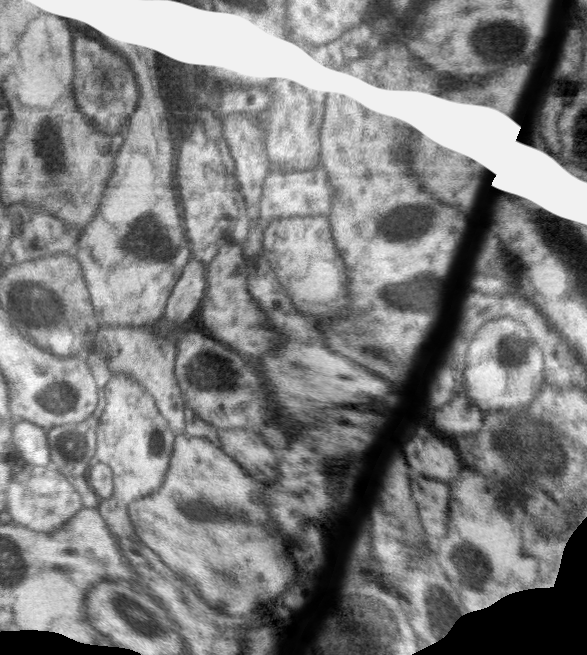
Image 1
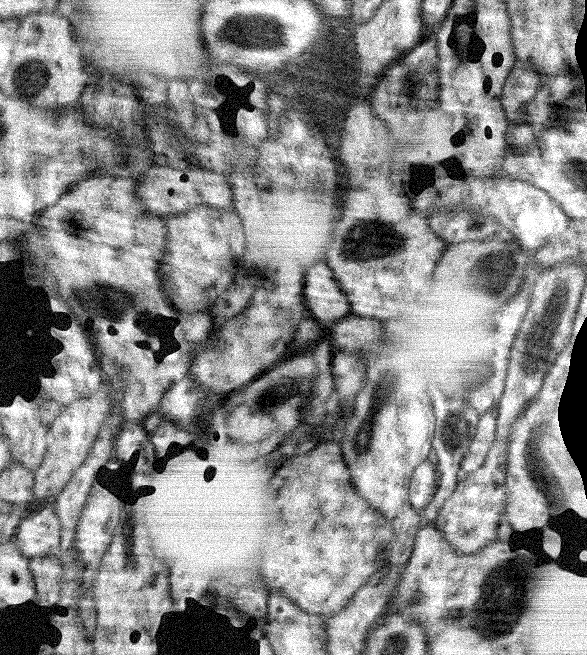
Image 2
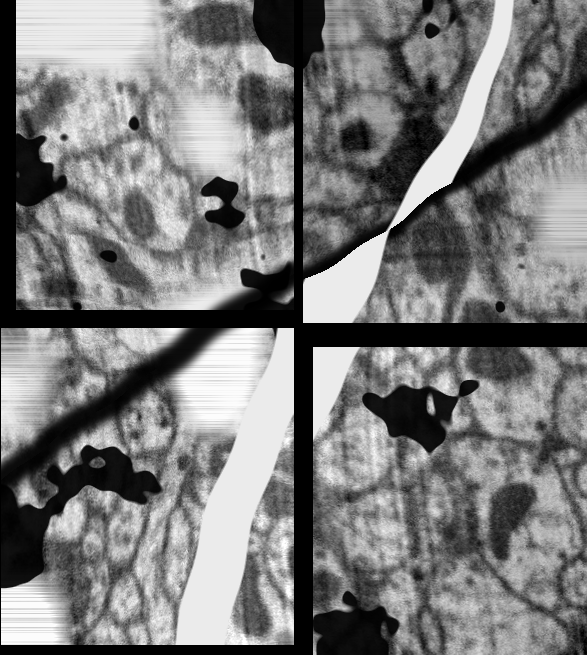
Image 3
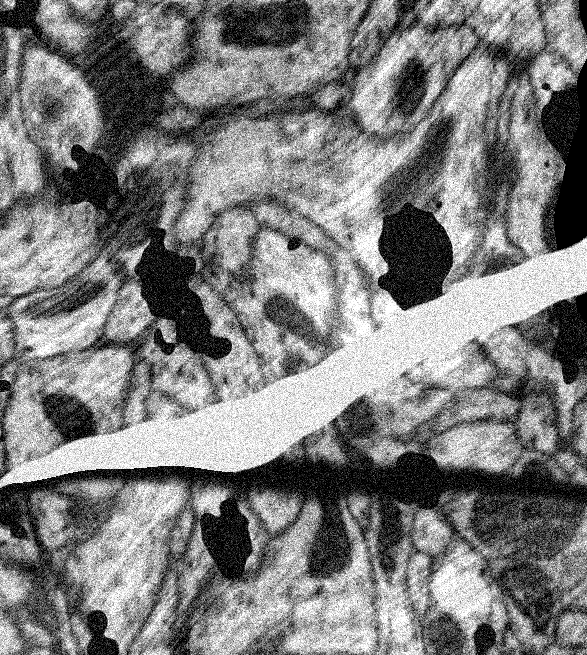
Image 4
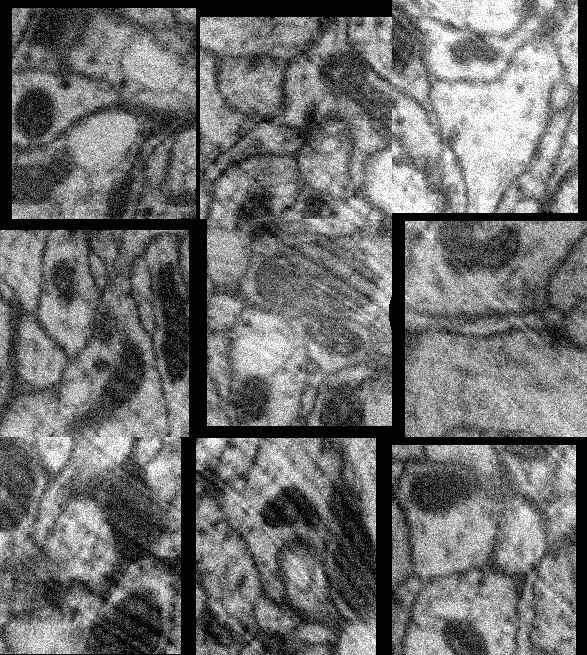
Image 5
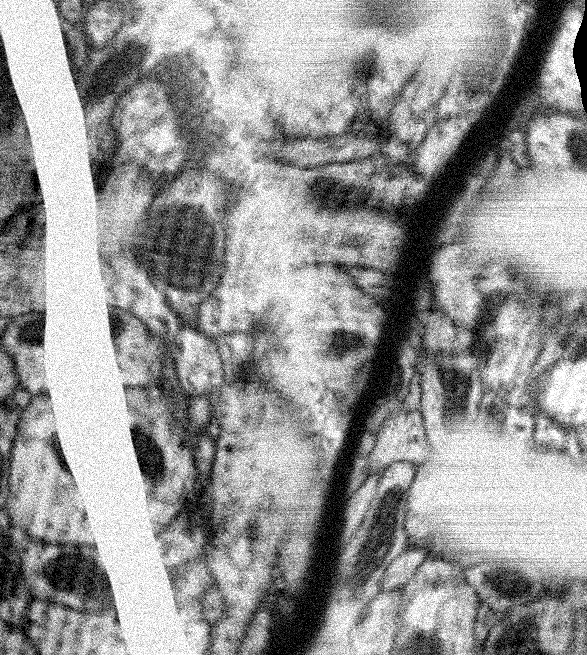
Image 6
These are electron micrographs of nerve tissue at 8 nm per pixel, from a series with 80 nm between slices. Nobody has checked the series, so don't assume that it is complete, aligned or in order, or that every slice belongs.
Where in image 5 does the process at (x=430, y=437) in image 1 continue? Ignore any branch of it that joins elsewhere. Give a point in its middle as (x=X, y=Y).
(x=224, y=308)

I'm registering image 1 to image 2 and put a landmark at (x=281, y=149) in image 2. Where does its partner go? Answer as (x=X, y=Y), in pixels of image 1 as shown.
(x=213, y=150)

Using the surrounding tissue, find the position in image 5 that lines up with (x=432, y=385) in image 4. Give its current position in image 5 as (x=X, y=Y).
(x=250, y=117)

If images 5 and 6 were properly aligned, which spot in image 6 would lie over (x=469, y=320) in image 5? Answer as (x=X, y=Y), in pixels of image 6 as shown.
(x=309, y=146)

